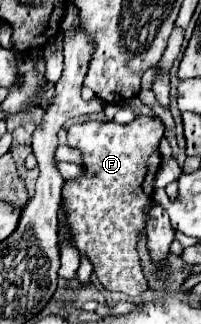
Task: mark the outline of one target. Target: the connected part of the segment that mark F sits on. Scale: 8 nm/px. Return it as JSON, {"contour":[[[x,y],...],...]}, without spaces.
{"contour":[[[135,116],[135,120],[129,124],[83,122],[73,124],[67,132],[69,146],[77,148],[83,156],[83,174],[77,180],[67,180],[63,184],[63,208],[65,222],[69,226],[69,242],[79,250],[81,256],[91,260],[93,272],[105,290],[117,290],[127,296],[141,296],[147,292],[147,278],[137,254],[137,242],[139,234],[145,232],[147,212],[153,206],[153,180],[161,166],[161,126],[161,120],[153,116]]]}

